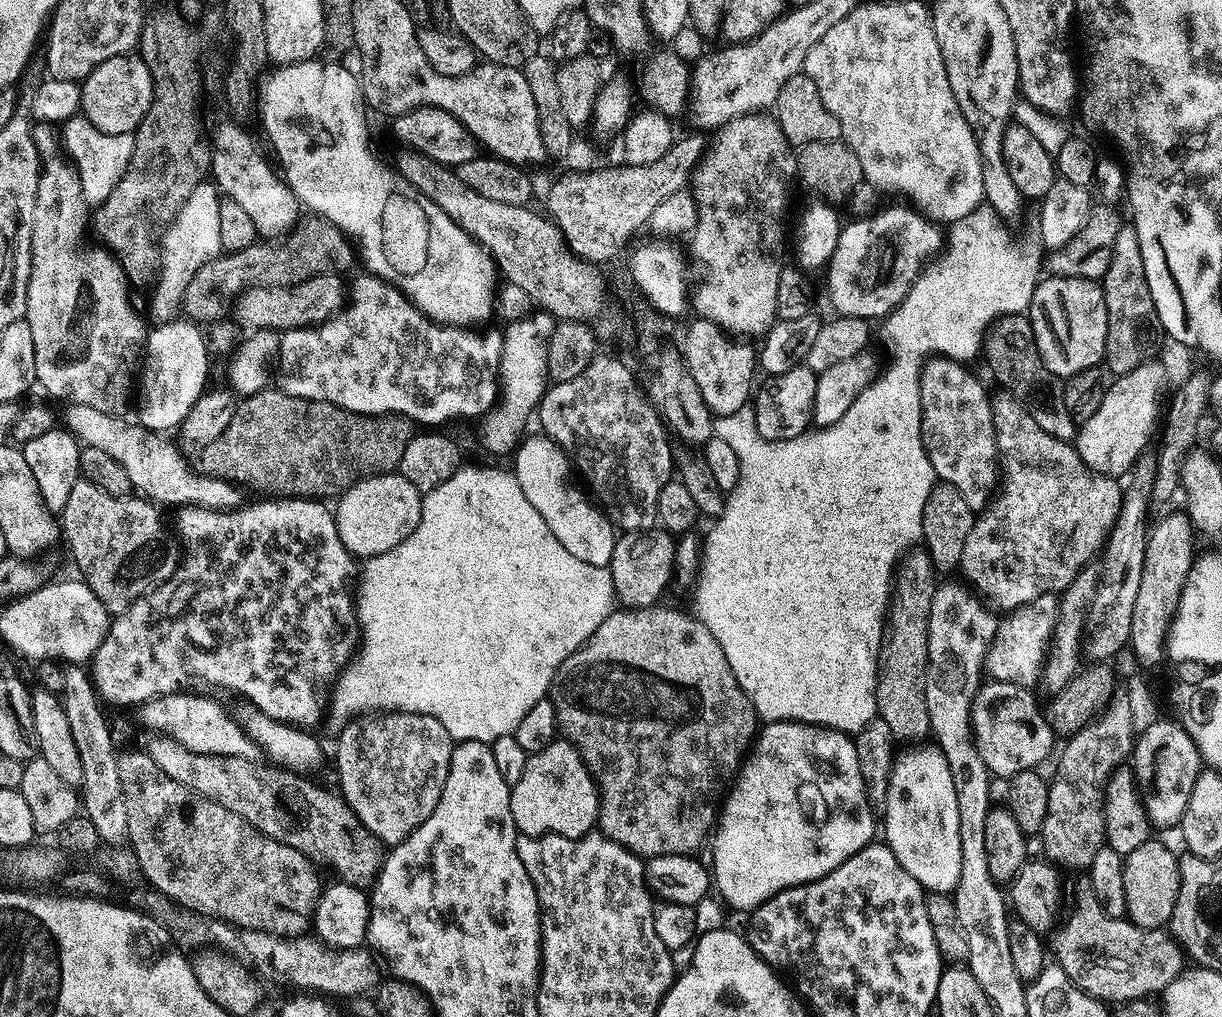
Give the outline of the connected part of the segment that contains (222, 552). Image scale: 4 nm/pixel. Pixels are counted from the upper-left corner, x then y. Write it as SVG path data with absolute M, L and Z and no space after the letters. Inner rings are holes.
M264 498L259 502L261 504L247 505L245 503L243 506L235 507L231 511L184 506L175 513L177 516L174 532L178 537L179 547L182 549L180 563L176 565L176 569L170 574L168 580L163 580L147 596L141 596L125 612L119 613L111 621L108 633L105 636L108 644L120 644L120 700L135 700L138 706L147 705L150 702L150 694L156 695L157 698L170 696L174 692L181 691L180 687L176 685L176 680L187 685L189 681L186 679L186 674L195 674L197 681L202 682L202 680L205 680L208 684L218 684L222 688L229 688L230 691L244 696L240 698L253 704L272 719L308 728L311 727L310 724L319 718L320 702L316 694L318 688L322 684L326 683L325 685L327 685L332 679L335 679L343 671L343 667L358 648L356 605L353 593L350 591L350 584L348 588L348 579L351 576L353 579L354 576L354 568L352 572L354 556L342 544L342 540L338 536L338 530L335 528L333 509L329 505L328 508L324 505L327 503L316 498ZM190 592L192 592L192 598L188 602L190 612L180 612L178 610L178 614L176 614L174 602L186 602L186 594L190 594ZM154 626L158 626L162 630L168 630L172 634L170 642L160 640L160 642L166 642L166 644L154 644L152 646L150 642L158 642L158 636L156 638L152 636L152 634L158 634L158 632L148 632ZM182 630L186 630L186 640L176 638L178 632L182 632ZM216 632L220 634L220 638L214 638Z

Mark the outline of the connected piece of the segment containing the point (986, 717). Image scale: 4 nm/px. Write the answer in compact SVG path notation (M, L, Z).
M990 680L979 687L972 701L971 733L973 744L993 777L1008 780L1024 770L1039 767L1056 742L1052 728L1044 728L1040 722L1044 716L1042 712L1034 712L1034 738L1030 738L1028 718L1035 700L1035 695L1029 689L1014 683Z

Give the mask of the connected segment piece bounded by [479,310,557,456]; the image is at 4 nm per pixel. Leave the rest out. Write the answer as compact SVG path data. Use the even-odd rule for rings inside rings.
M543 310L533 311L531 314L525 315L523 318L519 320L513 320L511 323L507 325L508 329L503 329L502 335L504 338L504 345L502 346L502 354L500 355L500 375L498 377L498 399L492 405L491 408L488 409L487 412L484 413L482 419L479 421L480 424L480 440L484 443L484 448L488 452L493 452L496 456L504 456L507 454L515 453L517 449L517 445L520 444L522 440L524 440L526 436L526 430L524 427L528 424L528 419L533 419L534 413L539 409L540 400L544 397L544 393L546 389L549 387L550 379L548 377L547 372L547 346L550 342L551 332L555 330L557 325L557 321L553 319L553 317L549 316L547 312Z

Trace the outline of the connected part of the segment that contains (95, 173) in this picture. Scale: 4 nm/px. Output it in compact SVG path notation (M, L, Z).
M83 114L74 115L63 121L62 148L76 166L84 201L90 206L102 203L108 195L111 197L115 193L118 182L132 163L132 137L133 133L100 133Z

